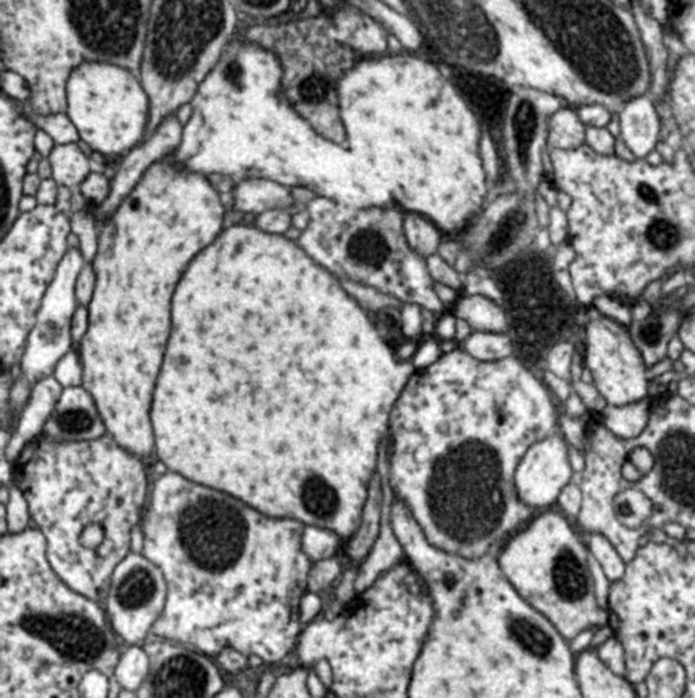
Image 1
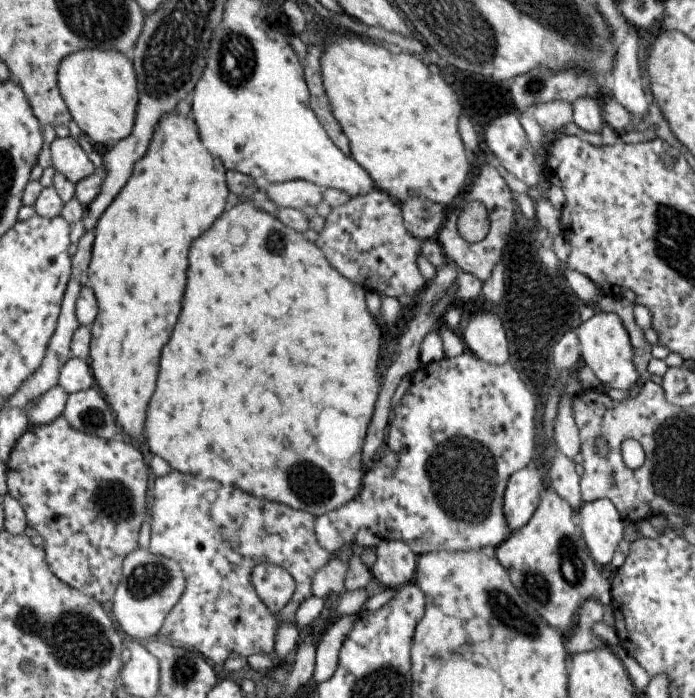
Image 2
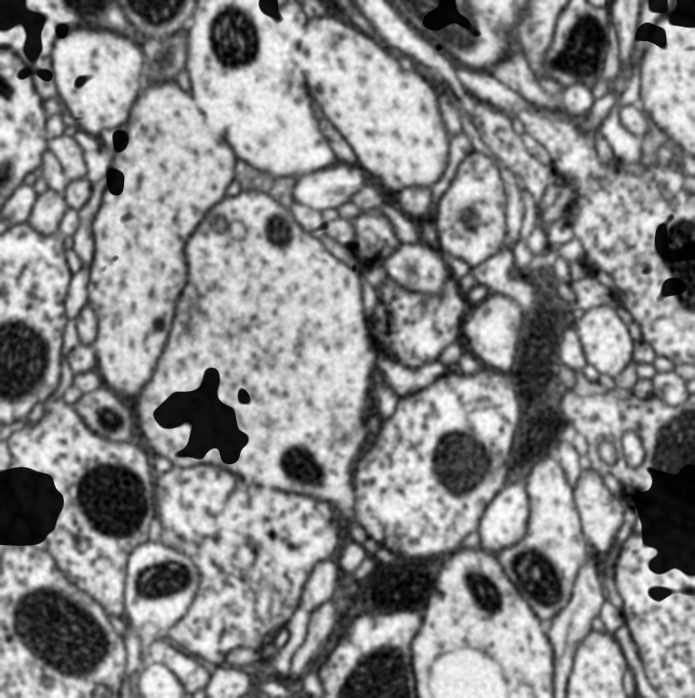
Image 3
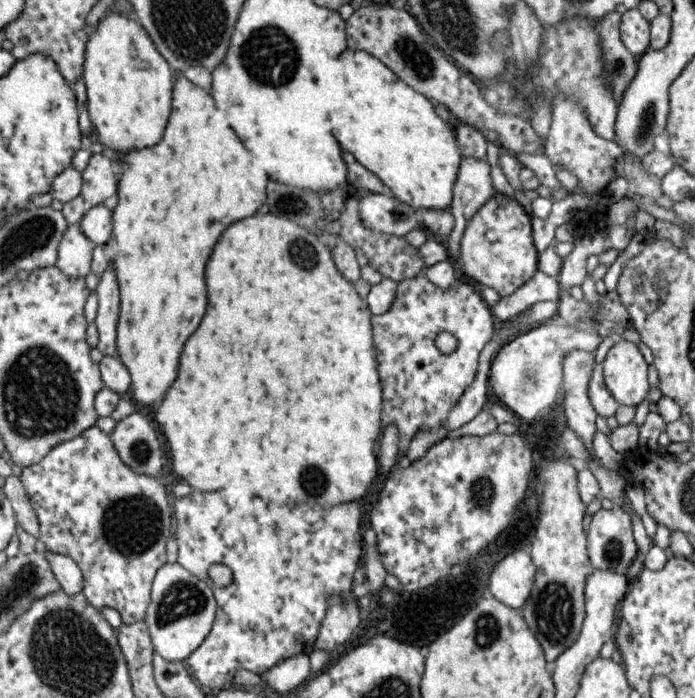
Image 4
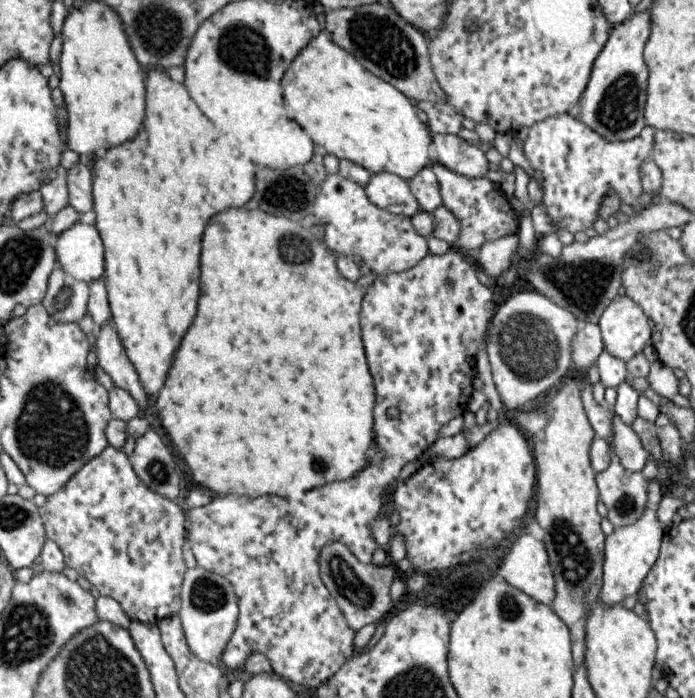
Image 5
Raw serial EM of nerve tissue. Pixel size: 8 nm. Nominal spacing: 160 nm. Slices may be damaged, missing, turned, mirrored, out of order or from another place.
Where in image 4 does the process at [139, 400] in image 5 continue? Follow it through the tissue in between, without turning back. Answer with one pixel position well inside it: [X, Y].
[108, 293]

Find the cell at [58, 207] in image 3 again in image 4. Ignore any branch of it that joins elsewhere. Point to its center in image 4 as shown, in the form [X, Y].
[74, 258]

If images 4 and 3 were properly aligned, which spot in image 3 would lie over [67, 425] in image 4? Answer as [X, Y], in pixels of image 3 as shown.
[47, 400]

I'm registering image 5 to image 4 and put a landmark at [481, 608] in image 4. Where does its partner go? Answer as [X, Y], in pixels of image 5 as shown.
[504, 590]

